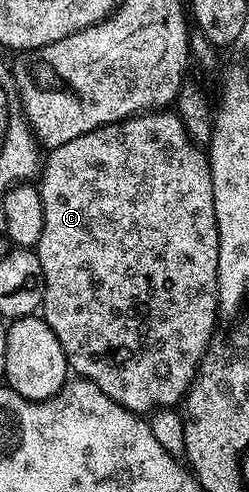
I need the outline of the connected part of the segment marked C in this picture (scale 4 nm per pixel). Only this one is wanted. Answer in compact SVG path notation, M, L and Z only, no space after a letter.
M145 111L126 121L78 135L78 139L70 139L70 143L62 143L62 147L51 150L43 158L39 177L44 226L34 251L44 272L42 316L54 335L58 335L58 343L62 343L69 370L77 378L93 381L99 389L106 391L106 395L110 395L110 399L114 399L114 403L126 407L131 413L148 415L151 409L179 406L196 377L205 350L214 340L212 332L218 322L218 223L214 219L214 183L210 183L207 152L193 141L175 112Z

